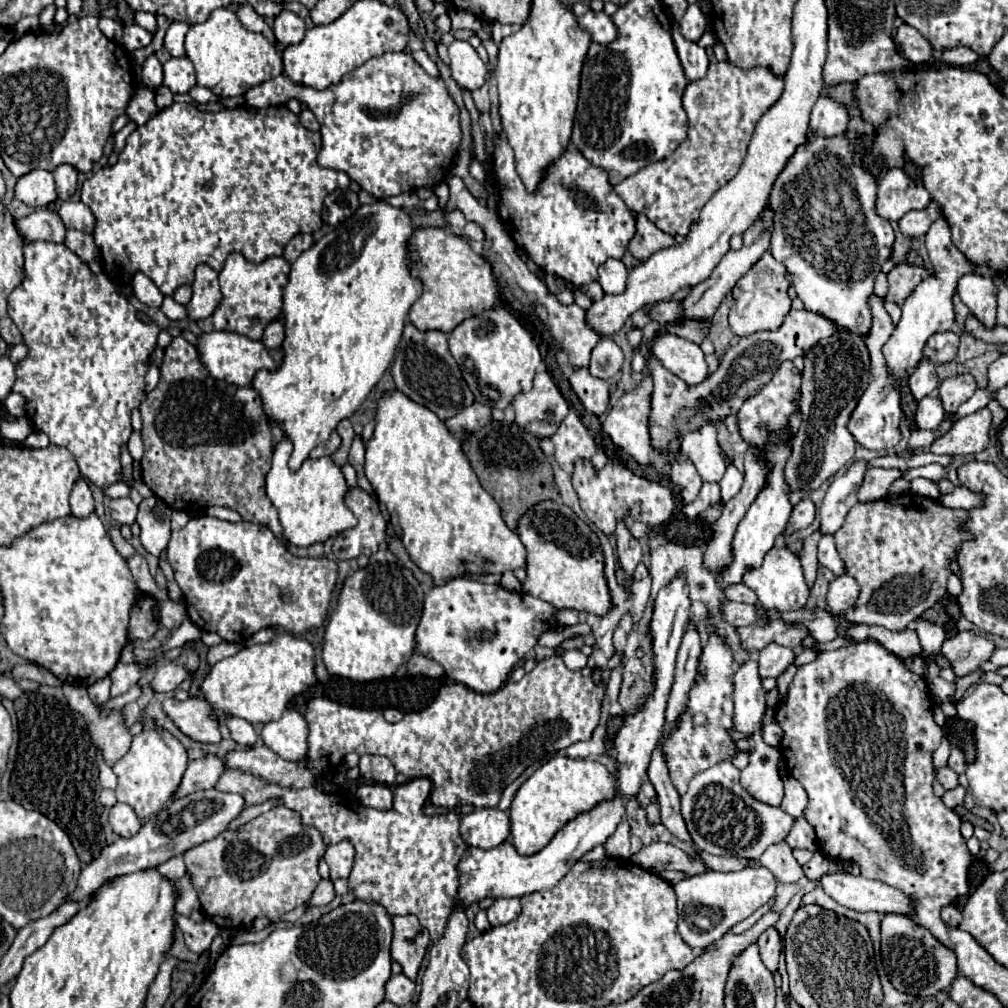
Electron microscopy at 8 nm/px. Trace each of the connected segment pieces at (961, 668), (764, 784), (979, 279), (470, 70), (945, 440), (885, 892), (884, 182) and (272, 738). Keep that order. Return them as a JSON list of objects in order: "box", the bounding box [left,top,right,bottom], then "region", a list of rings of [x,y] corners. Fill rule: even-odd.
[{"box":[942,631,994,677],"region":[[[970,631],[956,633],[954,637],[946,639],[942,645],[942,655],[950,661],[952,671],[957,677],[964,677],[978,671],[984,661],[990,659],[994,645]]]},{"box":[740,731,784,807],"region":[[[760,731],[752,735],[750,743],[754,745],[754,753],[750,755],[750,763],[740,771],[740,783],[758,801],[778,807],[784,797],[784,785],[778,775],[780,751],[766,745]]]},{"box":[958,273,998,327],"region":[[[978,273],[964,275],[958,283],[958,295],[978,321],[982,321],[986,327],[996,325],[998,289],[990,277]]]},{"box":[448,41,486,91],"region":[[[454,41],[448,47],[450,53],[450,71],[452,79],[468,91],[476,91],[484,85],[486,81],[486,65],[478,57],[476,49],[468,41]]]},{"box":[930,409,992,455],"region":[[[980,409],[972,415],[958,419],[950,431],[936,437],[930,451],[936,455],[968,455],[978,453],[988,445],[988,431],[992,423],[992,413]]]},{"box":[820,873,912,915],"region":[[[828,873],[820,877],[820,887],[840,905],[854,911],[902,913],[910,915],[912,901],[898,889],[862,875]]]},{"box":[876,167,930,221],"region":[[[892,167],[880,179],[876,211],[888,221],[900,221],[912,209],[924,209],[930,203],[930,193],[916,183],[902,167]]]},{"box":[262,709,308,761],"region":[[[286,709],[278,721],[266,723],[262,729],[264,743],[282,759],[298,761],[308,751],[308,723],[296,709]]]}]

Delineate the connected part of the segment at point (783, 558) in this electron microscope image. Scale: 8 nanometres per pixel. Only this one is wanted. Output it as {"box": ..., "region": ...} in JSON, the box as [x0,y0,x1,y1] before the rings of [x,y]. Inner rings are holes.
{"box":[744,547,810,611],"region":[[[772,547],[766,555],[760,567],[748,567],[744,573],[744,581],[746,587],[750,587],[756,595],[760,605],[768,607],[768,609],[778,609],[778,611],[794,611],[794,609],[802,609],[806,605],[806,599],[810,595],[810,589],[804,581],[802,575],[802,565],[800,559],[790,553],[786,547]]]}

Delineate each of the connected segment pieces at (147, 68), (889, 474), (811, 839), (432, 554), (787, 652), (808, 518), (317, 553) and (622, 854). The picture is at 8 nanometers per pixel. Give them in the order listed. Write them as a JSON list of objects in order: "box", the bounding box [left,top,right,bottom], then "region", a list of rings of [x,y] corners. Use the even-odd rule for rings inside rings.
[{"box":[142,55,162,89],"region":[[[156,55],[146,57],[144,65],[142,65],[142,81],[150,87],[150,89],[158,89],[162,85],[162,65],[156,59]]]},{"box":[858,467,904,503],"region":[[[872,467],[866,471],[864,483],[858,491],[858,501],[862,503],[870,503],[870,501],[878,501],[884,499],[888,493],[888,487],[892,481],[896,481],[898,477],[902,477],[904,471],[900,469],[880,469],[880,467]]]},{"box":[786,817,818,851],"region":[[[804,817],[794,821],[792,829],[788,831],[786,843],[792,849],[808,849],[808,851],[816,851],[818,849],[818,845],[816,845],[816,833],[814,833],[812,825],[808,825],[808,821]]]},{"box":[364,389,526,585],"region":[[[398,389],[382,393],[376,403],[376,425],[374,435],[366,443],[364,471],[368,481],[378,493],[378,499],[386,505],[390,521],[396,529],[396,537],[402,539],[412,561],[428,575],[434,577],[436,585],[444,585],[462,573],[504,573],[526,565],[526,549],[518,533],[510,531],[500,517],[500,509],[492,495],[488,495],[476,473],[472,471],[460,441],[448,431],[446,423],[436,417],[424,405],[404,397]]]},{"box":[758,645,794,677],"region":[[[768,645],[758,653],[758,669],[760,669],[760,677],[778,677],[786,671],[786,667],[794,661],[794,651],[782,645]]]},{"box":[784,497,816,535],"region":[[[802,497],[802,499],[794,505],[794,509],[792,509],[792,515],[790,515],[790,521],[788,521],[788,525],[786,525],[784,535],[796,533],[796,531],[808,527],[808,525],[814,521],[814,517],[816,517],[816,505],[814,505],[814,501],[812,501],[810,497]]]},{"box":[288,543,324,557],"region":[[[316,543],[316,545],[310,545],[306,549],[296,549],[296,547],[290,547],[288,549],[294,553],[294,555],[300,555],[300,557],[322,557],[324,555],[324,545],[322,543]]]},{"box":[604,821,630,859],"region":[[[620,821],[612,837],[604,843],[604,851],[608,857],[618,857],[618,859],[628,859],[630,853],[630,825],[628,821]]]}]

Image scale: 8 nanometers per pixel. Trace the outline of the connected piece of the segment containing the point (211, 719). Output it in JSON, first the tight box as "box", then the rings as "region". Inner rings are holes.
{"box":[164,697,222,743],"region":[[[168,697],[164,701],[164,711],[168,711],[168,717],[176,723],[176,727],[194,741],[218,743],[222,739],[216,713],[206,699],[188,697],[186,701],[178,701]]]}

